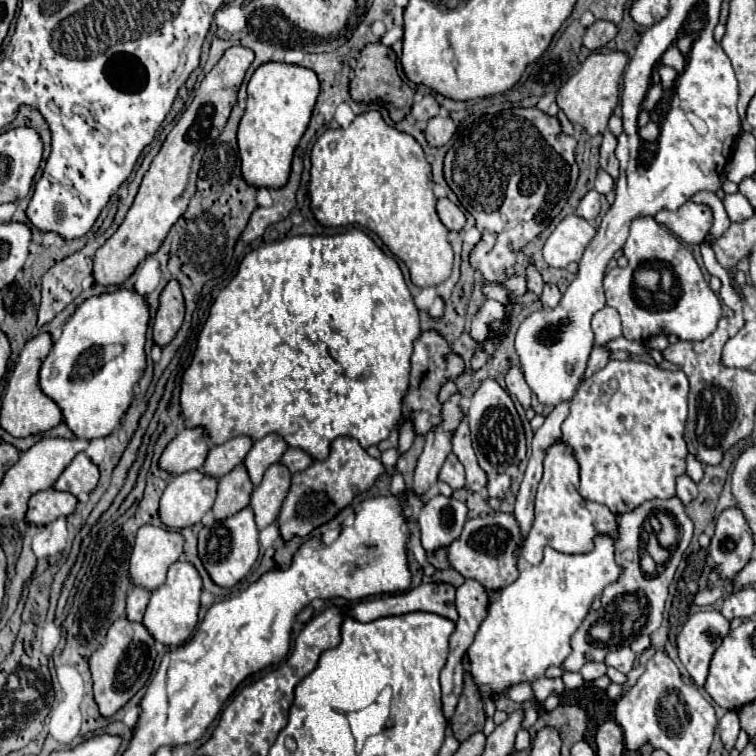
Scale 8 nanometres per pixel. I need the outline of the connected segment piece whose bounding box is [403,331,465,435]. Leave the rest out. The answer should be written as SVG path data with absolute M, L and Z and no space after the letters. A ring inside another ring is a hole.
M423 331L421 337L415 341L415 353L411 357L413 371L411 371L411 385L403 403L403 417L411 417L415 421L415 429L419 435L425 435L431 427L441 421L441 403L437 401L437 393L447 379L453 379L463 373L463 359L451 353L449 343L437 331ZM449 355L445 361L443 357Z

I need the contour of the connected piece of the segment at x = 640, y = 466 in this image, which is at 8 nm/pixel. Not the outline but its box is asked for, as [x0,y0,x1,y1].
[561,361,689,515]

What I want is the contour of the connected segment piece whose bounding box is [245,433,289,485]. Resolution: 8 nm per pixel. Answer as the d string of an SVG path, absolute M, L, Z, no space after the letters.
M269 433L263 439L257 439L251 451L245 457L245 467L249 471L249 477L253 485L259 485L263 479L263 473L267 471L269 465L281 461L283 453L287 451L289 445L285 445L285 439L277 433Z

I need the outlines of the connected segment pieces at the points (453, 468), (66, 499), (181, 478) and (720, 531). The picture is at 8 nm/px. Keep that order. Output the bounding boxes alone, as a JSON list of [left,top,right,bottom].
[[439,453,465,489],[27,489,77,525],[159,471,217,529],[709,507,753,581]]

